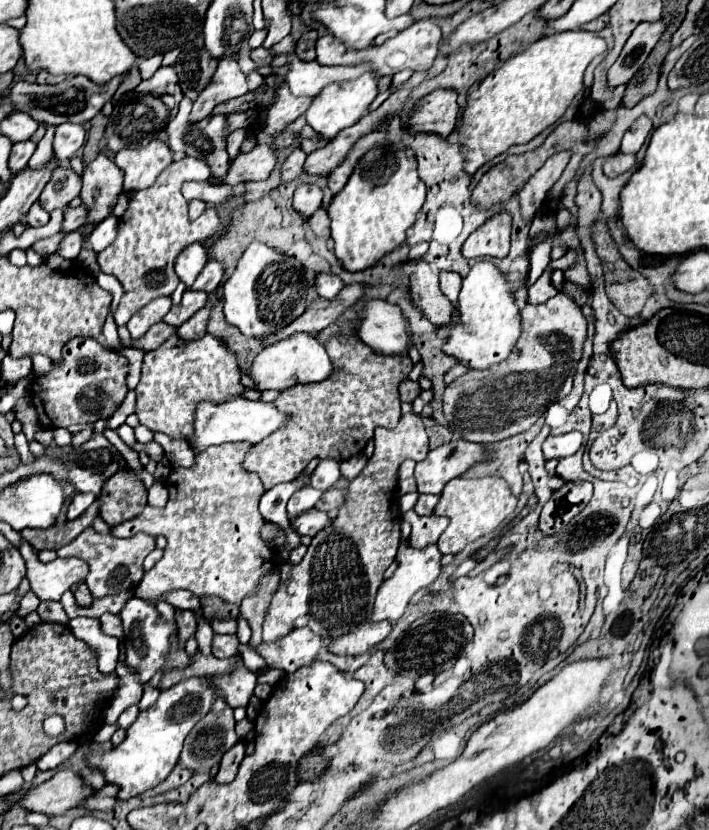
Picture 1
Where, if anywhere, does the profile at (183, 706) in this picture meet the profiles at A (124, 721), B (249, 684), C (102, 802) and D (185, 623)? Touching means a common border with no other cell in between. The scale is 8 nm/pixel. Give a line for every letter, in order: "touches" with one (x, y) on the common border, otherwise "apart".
A: touches (134, 720)
B: touches (213, 685)
C: touches (119, 788)
D: apart

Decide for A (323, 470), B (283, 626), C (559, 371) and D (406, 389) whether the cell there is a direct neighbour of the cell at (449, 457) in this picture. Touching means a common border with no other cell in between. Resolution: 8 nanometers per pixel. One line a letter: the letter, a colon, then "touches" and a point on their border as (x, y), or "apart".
A: apart
B: touches (424, 458)
C: touches (471, 441)
D: apart

